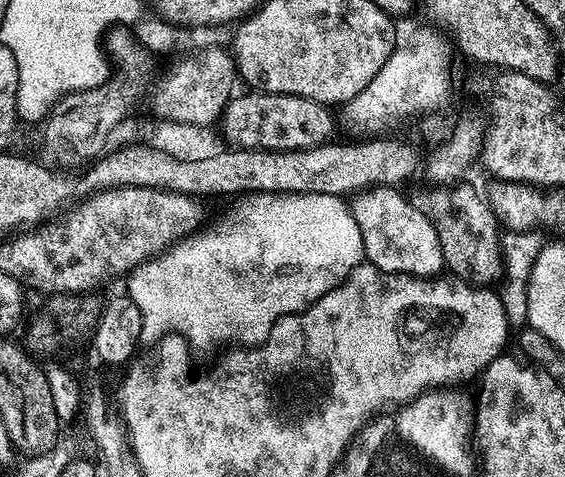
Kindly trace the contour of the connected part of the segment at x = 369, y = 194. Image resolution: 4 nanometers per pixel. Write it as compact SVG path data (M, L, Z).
M389 186L361 191L351 201L350 207L362 234L367 263L378 266L378 270L383 272L399 272L402 276L421 278L436 278L445 271L438 230L434 230L430 218L426 218L426 214L422 214L413 201L411 204L400 190Z

